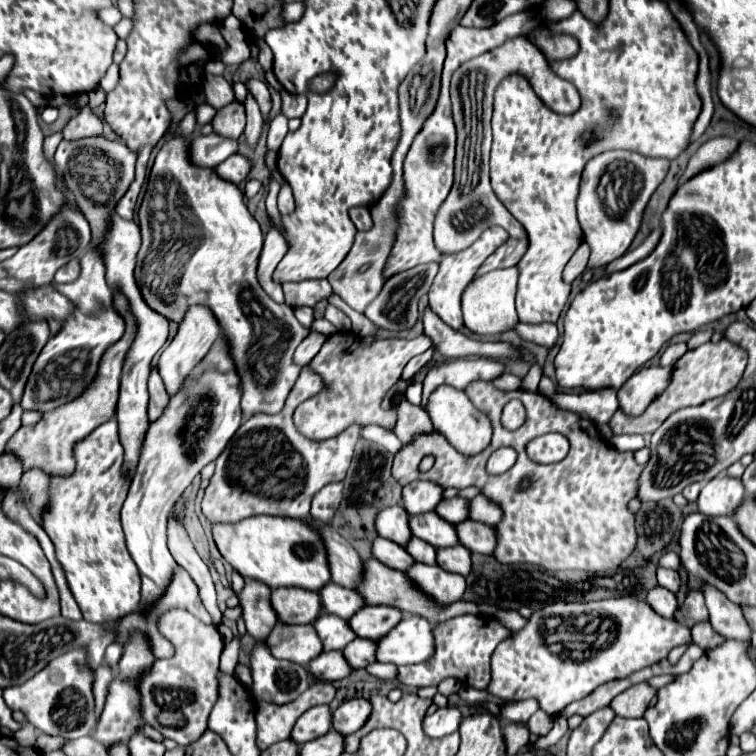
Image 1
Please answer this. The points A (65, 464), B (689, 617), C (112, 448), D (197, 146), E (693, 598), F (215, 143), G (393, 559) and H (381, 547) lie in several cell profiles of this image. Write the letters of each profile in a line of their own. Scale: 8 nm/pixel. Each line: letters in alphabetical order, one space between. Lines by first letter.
A
B E
C
D F
G H

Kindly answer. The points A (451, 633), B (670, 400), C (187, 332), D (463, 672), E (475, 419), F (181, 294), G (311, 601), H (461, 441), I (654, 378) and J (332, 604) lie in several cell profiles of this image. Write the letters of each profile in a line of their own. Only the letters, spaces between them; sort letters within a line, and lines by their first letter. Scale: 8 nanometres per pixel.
A D
B
C
E H
F
G
I
J

